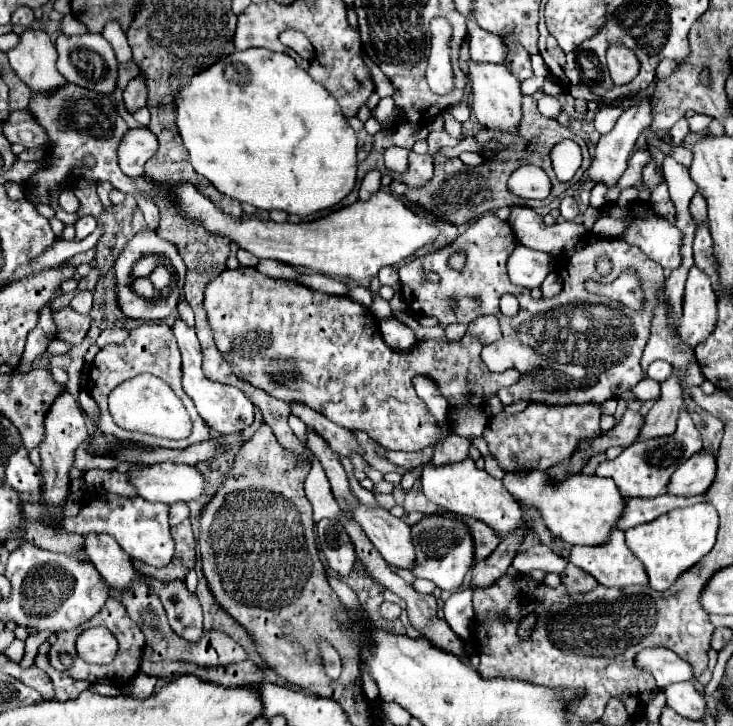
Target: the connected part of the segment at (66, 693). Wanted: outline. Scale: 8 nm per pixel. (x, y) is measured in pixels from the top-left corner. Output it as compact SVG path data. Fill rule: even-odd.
M45 642L41 648L39 648L39 654L35 658L35 664L41 666L49 678L53 680L55 684L55 698L59 702L67 702L67 700L73 700L77 698L83 690L87 690L91 686L91 682L85 682L85 680L73 680L67 672L57 672L49 660L47 660L47 652L49 652L49 642Z

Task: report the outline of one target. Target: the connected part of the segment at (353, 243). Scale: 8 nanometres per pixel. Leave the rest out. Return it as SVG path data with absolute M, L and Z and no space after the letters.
M191 184L177 186L173 196L177 198L175 206L185 212L191 222L201 222L211 232L229 236L235 244L239 244L243 250L249 250L257 258L279 260L293 268L307 268L311 272L335 278L373 278L383 266L399 266L403 260L415 256L421 248L433 244L439 236L439 230L433 222L429 222L423 214L413 212L403 204L401 198L385 190L373 194L369 202L357 200L353 206L301 224L277 224L255 216L231 220Z

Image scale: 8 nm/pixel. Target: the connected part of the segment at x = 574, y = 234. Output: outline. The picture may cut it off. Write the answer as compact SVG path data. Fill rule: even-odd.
M521 206L513 208L509 222L521 244L533 250L547 252L551 256L559 256L561 252L573 248L587 234L583 224L569 220L545 226L541 216L537 216L531 208L521 208Z

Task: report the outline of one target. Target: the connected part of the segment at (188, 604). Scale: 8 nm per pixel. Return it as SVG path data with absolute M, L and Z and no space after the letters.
M149 578L147 586L153 588L161 598L173 632L189 642L197 642L203 634L203 616L197 596L191 596L187 586L179 580L163 584L155 578Z

